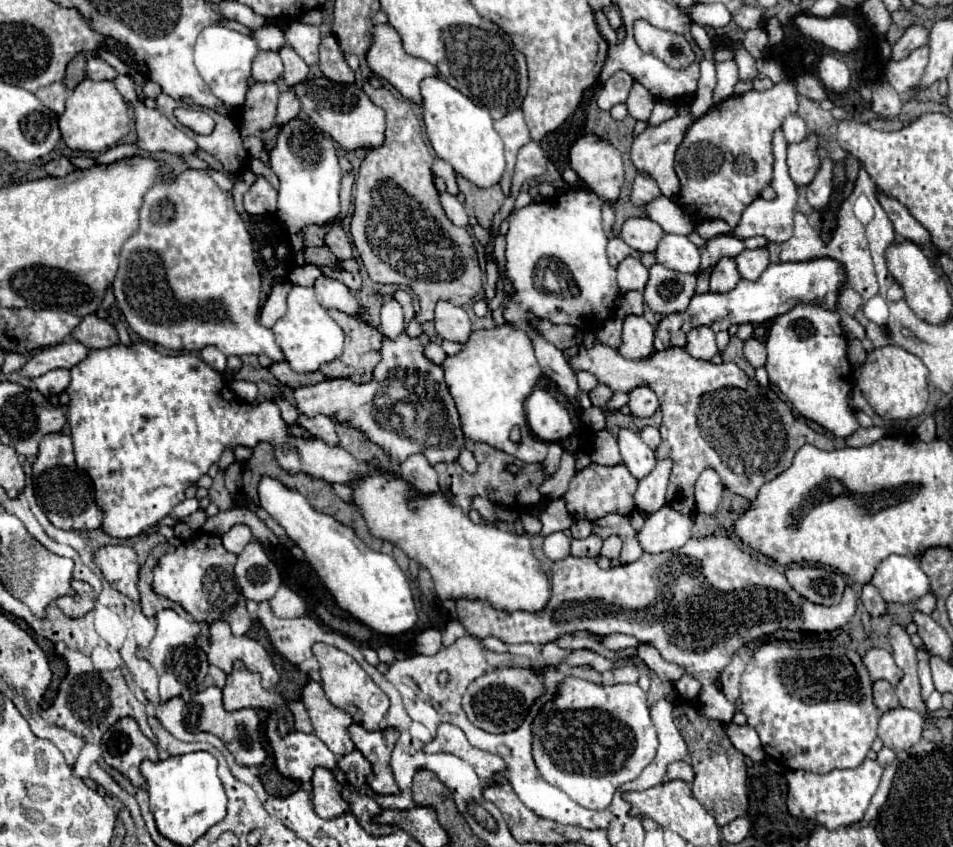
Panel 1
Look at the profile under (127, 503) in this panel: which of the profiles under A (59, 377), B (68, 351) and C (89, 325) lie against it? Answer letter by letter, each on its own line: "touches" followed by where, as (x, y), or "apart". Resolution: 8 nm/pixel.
A: touches (70, 380)
B: touches (81, 360)
C: touches (106, 347)

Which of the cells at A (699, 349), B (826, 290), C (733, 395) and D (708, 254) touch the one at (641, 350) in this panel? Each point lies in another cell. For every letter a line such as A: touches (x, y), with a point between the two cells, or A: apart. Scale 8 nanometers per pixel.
A: apart
B: touches (652, 340)
C: touches (632, 359)
D: apart

